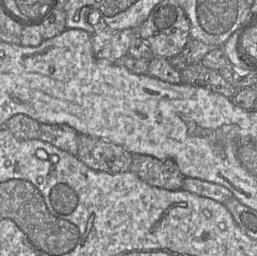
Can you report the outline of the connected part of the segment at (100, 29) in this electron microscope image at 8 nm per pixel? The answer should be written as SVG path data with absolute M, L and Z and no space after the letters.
M100 18L95 33L91 35L94 55L102 60L117 62L128 54L131 44L138 37L137 29L112 30Z

